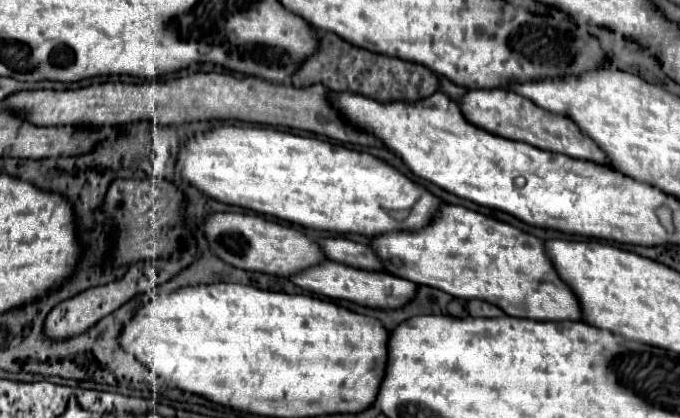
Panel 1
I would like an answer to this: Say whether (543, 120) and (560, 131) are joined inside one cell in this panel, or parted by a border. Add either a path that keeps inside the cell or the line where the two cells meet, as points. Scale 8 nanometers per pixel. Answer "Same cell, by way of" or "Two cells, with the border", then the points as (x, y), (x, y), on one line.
Same cell, by way of (552, 128)

